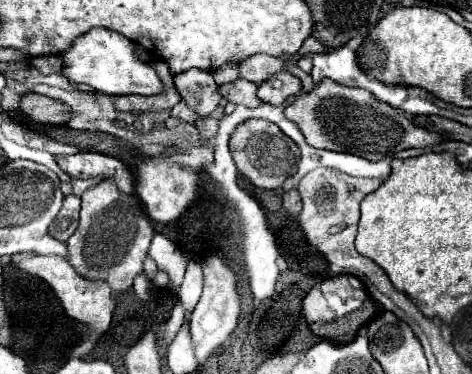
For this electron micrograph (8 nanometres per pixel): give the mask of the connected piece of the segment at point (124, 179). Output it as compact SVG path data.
M78 152L72 156L58 156L58 166L70 174L70 178L112 178L116 180L116 188L124 194L132 194L132 172L120 160L100 154L100 152Z

